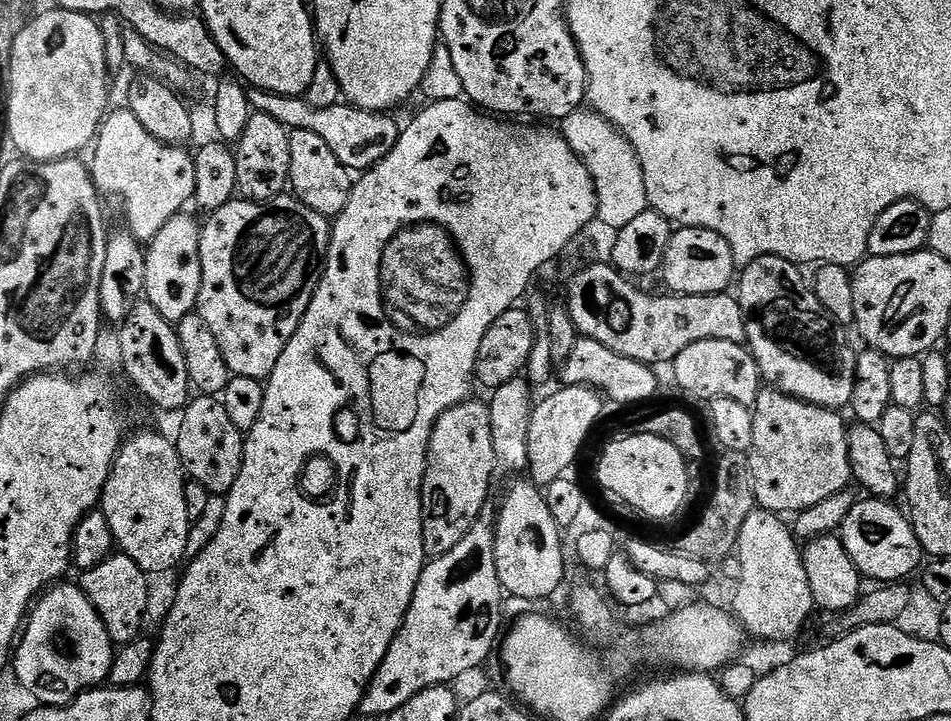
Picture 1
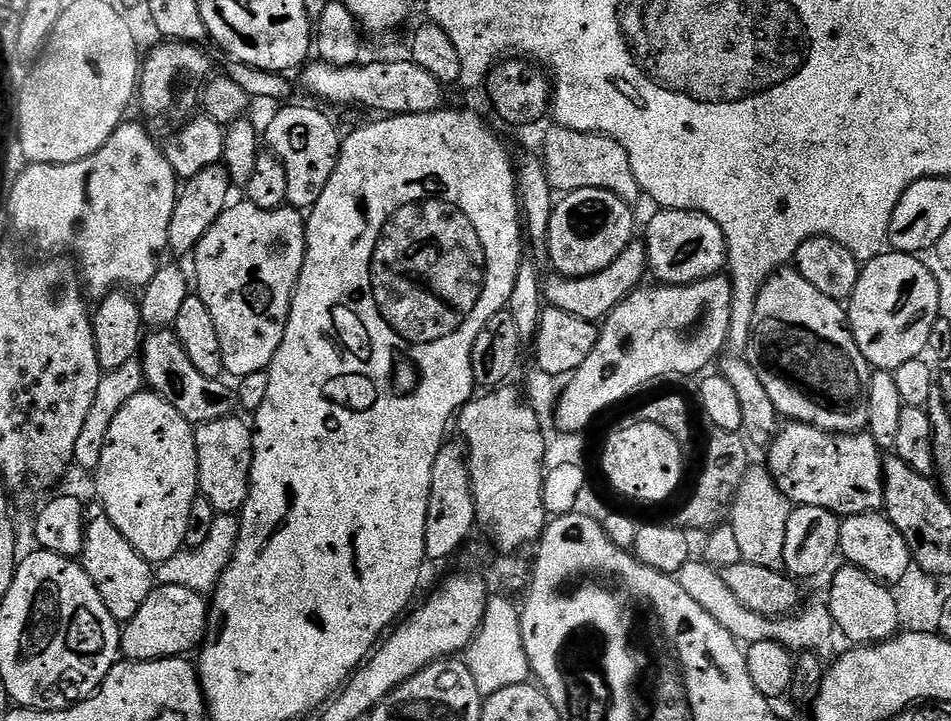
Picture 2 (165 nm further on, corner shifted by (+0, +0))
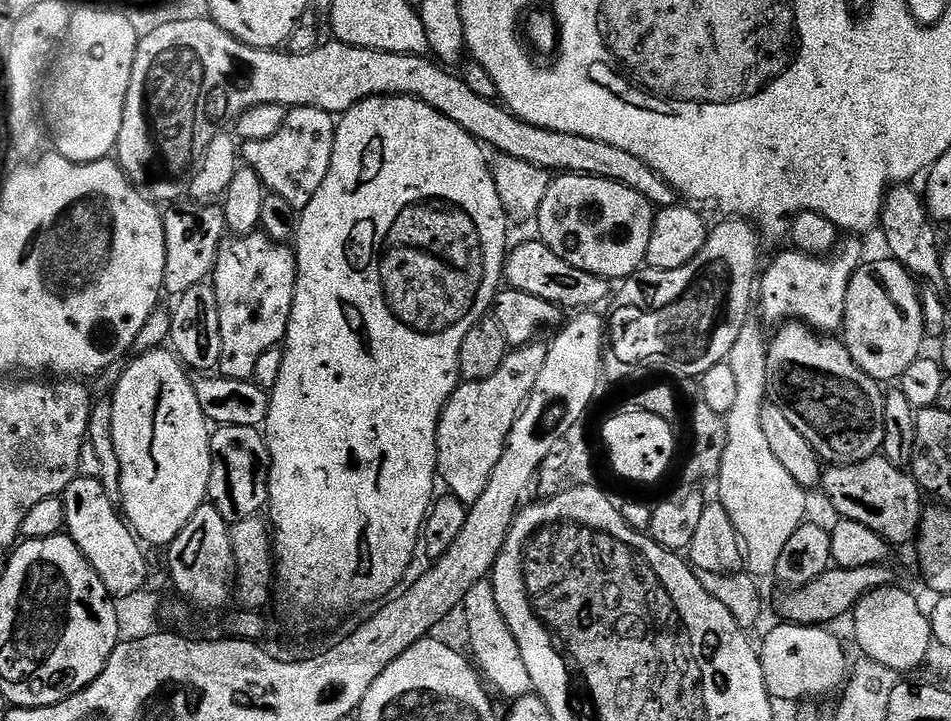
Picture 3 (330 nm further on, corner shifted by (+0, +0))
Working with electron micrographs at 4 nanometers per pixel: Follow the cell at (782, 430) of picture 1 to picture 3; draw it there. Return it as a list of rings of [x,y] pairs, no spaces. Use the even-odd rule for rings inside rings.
[[[882,454],[871,456],[861,464],[829,467],[822,481],[822,492],[828,495],[837,517],[870,526],[889,545],[911,545],[920,531],[920,516],[926,507],[922,489],[911,474],[894,466]]]

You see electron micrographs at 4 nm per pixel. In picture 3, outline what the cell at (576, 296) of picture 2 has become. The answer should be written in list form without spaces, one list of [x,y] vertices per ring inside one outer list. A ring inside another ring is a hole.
[[[540,238],[528,240],[511,249],[504,257],[503,283],[509,288],[534,294],[534,298],[542,298],[551,304],[559,304],[561,309],[592,310],[608,296],[609,281],[596,273],[586,273],[584,270],[575,269],[554,254],[548,245]]]

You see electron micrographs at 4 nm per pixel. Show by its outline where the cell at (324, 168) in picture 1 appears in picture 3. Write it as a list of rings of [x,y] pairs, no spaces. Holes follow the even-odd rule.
[[[293,108],[284,119],[284,128],[278,130],[274,138],[250,140],[243,145],[243,163],[254,170],[271,195],[286,198],[292,208],[302,210],[310,206],[310,198],[318,194],[318,186],[322,186],[326,170],[330,170],[336,126],[337,121],[331,112],[317,108]]]

